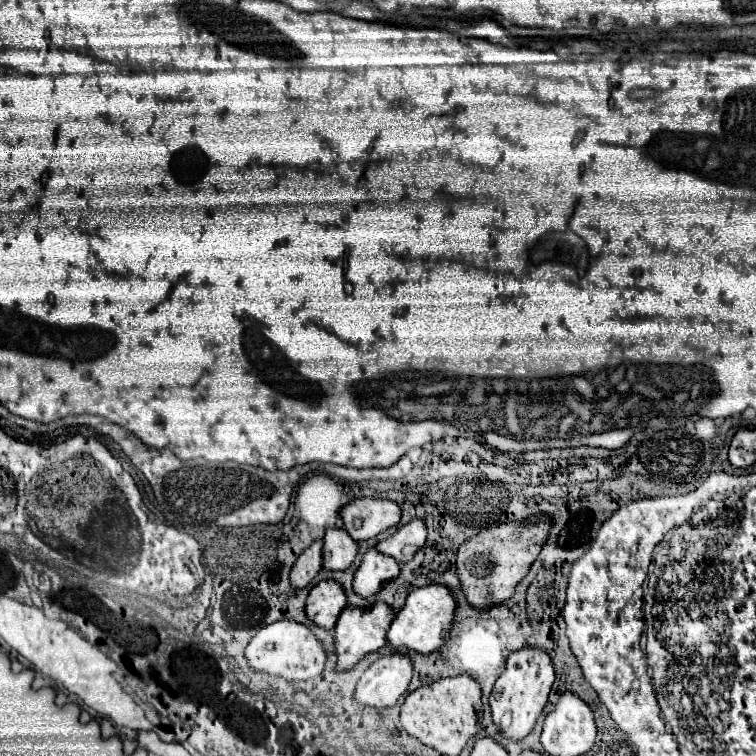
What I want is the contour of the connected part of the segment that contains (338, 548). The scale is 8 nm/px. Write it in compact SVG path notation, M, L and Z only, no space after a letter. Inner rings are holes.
M328 529L324 535L324 567L328 571L344 571L356 557L358 543L348 535L346 529Z

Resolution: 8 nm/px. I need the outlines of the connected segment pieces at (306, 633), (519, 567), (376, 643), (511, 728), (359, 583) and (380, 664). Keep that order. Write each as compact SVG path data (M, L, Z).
M280 619L272 625L266 625L246 647L248 665L270 677L282 677L288 681L304 681L322 673L326 663L326 649L322 641L302 623L294 619Z
M538 513L524 521L502 523L498 527L482 529L478 535L468 539L458 551L458 577L462 581L462 589L468 601L476 609L484 609L486 605L502 603L514 595L514 587L526 577L532 563L536 561L542 545L548 539L552 527L552 519L544 513Z
M378 601L376 605L368 605L368 607L346 607L336 623L338 671L352 669L364 655L384 647L386 645L386 631L390 627L390 623L394 621L394 617L396 617L396 611L384 601Z
M524 645L522 649L508 655L506 669L498 677L494 691L490 695L492 719L506 737L522 739L532 731L536 719L540 717L540 713L548 701L548 693L552 689L554 677L556 677L556 673L554 673L552 657L540 647Z
M372 547L364 553L362 563L354 573L354 591L362 597L372 597L382 589L384 583L388 583L392 577L398 577L398 573L398 561L384 557L384 553Z
M394 651L376 659L360 677L354 699L370 707L390 707L406 693L412 679L412 659Z

